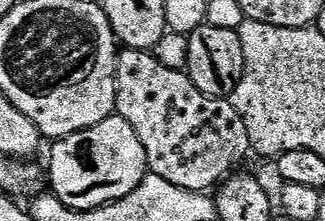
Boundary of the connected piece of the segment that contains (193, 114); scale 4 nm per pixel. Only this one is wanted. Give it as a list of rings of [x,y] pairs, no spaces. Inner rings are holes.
[[[126,48],[119,53],[114,108],[117,117],[132,124],[132,132],[136,132],[140,144],[144,144],[149,173],[164,176],[164,180],[168,180],[168,184],[176,184],[176,188],[209,191],[235,173],[241,167],[238,165],[245,160],[246,154],[251,153],[248,128],[244,128],[244,120],[240,112],[236,112],[233,101],[213,98],[200,92],[200,88],[196,88],[186,70],[164,68],[164,64],[160,64],[160,60],[156,60],[153,53],[144,50]]]

